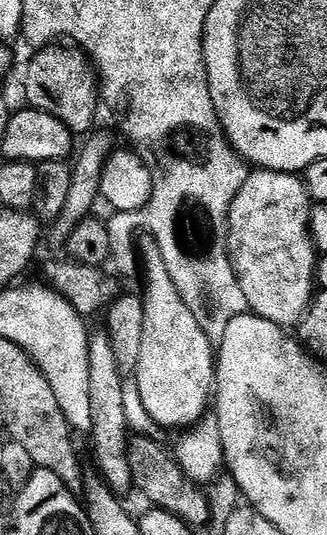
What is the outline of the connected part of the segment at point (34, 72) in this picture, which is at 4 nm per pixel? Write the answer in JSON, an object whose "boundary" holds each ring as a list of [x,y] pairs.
{"boundary":[[[45,47],[35,56],[24,73],[25,102],[33,109],[54,115],[73,135],[90,132],[101,95],[97,71],[89,58],[72,47]]]}

